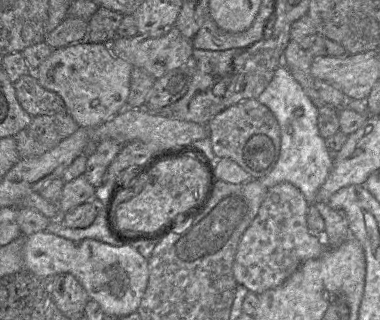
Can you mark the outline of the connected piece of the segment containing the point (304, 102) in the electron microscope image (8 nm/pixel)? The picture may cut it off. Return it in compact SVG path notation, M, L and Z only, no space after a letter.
M280 66L277 67L270 83L257 100L275 116L280 127L281 147L279 158L271 172L263 178L251 180L259 180L267 188L283 182L291 183L301 191L309 204L315 202L317 192L327 179L333 163L331 150L328 149L325 139L319 133L318 108L306 95L289 69Z

